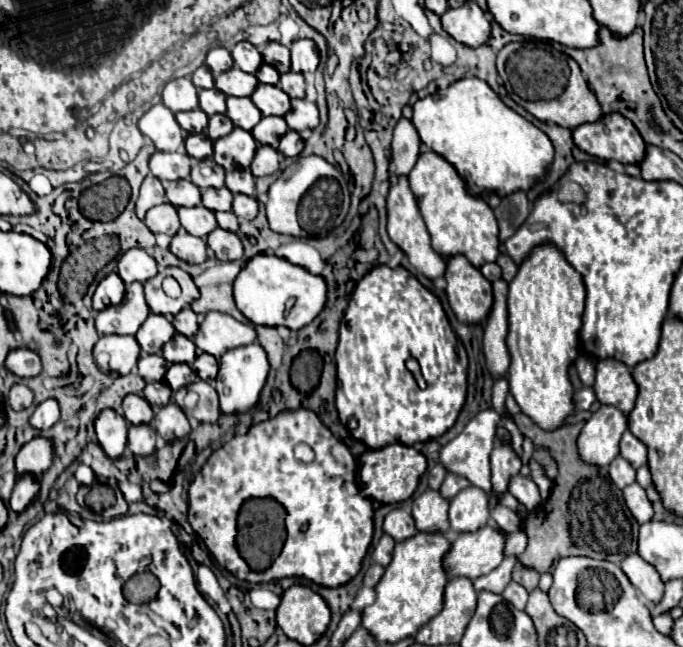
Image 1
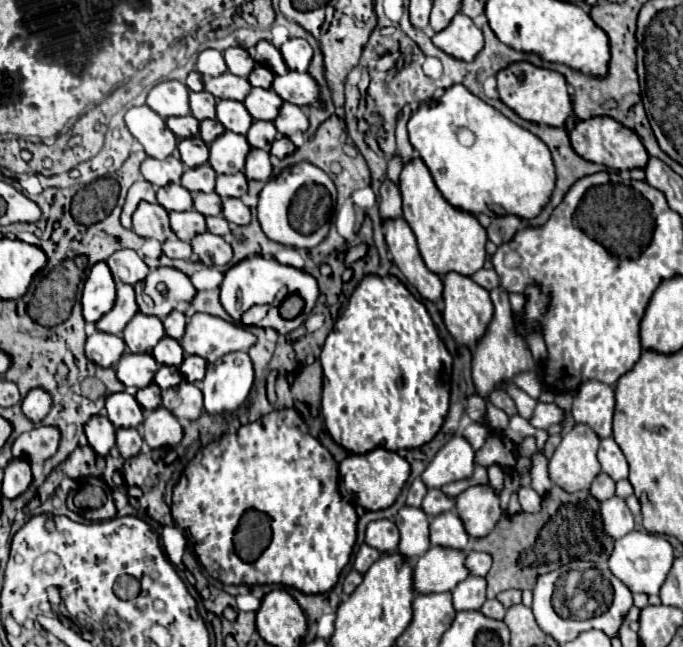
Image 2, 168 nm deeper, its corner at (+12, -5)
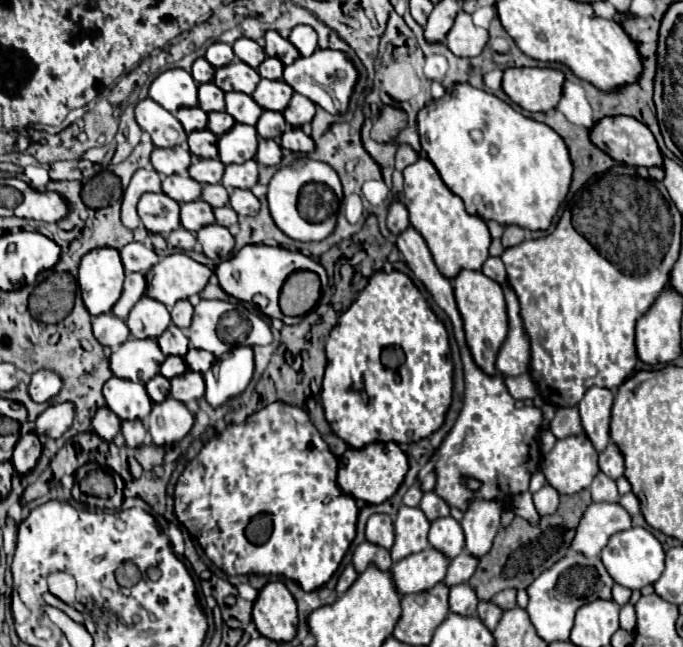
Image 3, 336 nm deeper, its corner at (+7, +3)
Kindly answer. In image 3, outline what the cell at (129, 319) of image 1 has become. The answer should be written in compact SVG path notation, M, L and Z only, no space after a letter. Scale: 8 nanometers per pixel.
M129 272L129 274L125 276L123 294L121 294L121 298L117 300L117 304L113 306L113 314L125 320L127 314L129 314L129 310L135 306L135 302L145 294L145 290L147 290L147 282L145 282L143 274Z

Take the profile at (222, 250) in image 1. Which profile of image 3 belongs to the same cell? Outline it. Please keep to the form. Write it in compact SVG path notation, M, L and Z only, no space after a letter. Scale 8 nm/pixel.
M209 224L203 226L197 232L197 240L203 248L203 254L211 260L225 260L229 258L231 250L233 250L233 236L229 234L227 228L221 228L219 224Z

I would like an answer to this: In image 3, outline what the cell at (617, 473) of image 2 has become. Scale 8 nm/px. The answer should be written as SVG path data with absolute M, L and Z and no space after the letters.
M613 442L599 454L599 470L603 474L607 474L609 478L613 478L613 480L623 476L623 472L625 472L623 456L621 456L619 448Z

